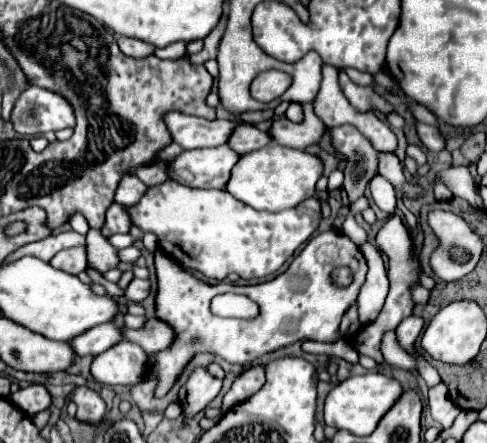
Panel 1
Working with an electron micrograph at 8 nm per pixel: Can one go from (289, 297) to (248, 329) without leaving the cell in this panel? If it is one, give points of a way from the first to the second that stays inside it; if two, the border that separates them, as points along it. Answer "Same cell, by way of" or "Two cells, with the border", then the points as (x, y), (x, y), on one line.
Same cell, by way of (270, 321)

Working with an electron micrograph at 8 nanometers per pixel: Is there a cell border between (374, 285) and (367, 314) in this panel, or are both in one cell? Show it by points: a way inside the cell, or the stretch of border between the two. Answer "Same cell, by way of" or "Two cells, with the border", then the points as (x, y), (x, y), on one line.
Same cell, by way of (368, 300)

